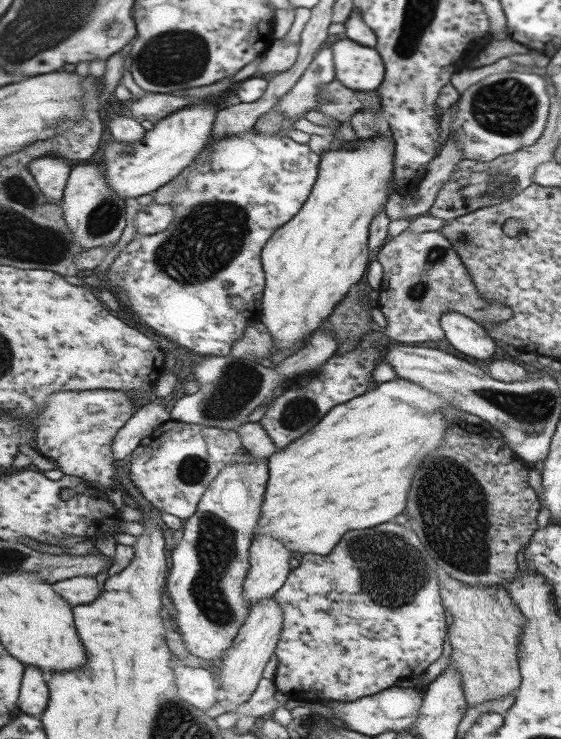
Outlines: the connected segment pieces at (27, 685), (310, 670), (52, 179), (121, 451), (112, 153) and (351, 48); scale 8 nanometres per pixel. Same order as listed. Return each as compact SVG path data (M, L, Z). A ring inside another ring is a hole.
M27 665L20 709L25 714L42 717L50 704L50 690L51 685L46 682L46 672L38 666Z
M390 524L376 526L372 530L354 530L352 534L344 536L344 542L339 542L340 550L332 550L332 553L322 556L320 554L305 554L300 565L286 581L286 584L274 594L278 607L283 611L284 624L282 637L279 639L276 649L278 666L274 674L273 682L277 690L286 693L294 700L323 701L326 698L352 702L362 696L370 696L384 689L396 685L400 678L415 678L421 675L432 663L442 656L444 650L444 638L446 638L446 618L444 618L443 600L440 600L439 567L434 558L426 552L423 544L420 544L419 536L410 530L406 524Z
M40 158L31 164L32 173L50 202L59 203L71 180L73 168L62 158Z
M144 404L142 408L128 421L126 427L120 429L120 434L114 441L114 454L118 460L124 460L133 455L156 427L169 421L171 415L166 411L165 404Z
M214 104L186 106L154 122L153 128L147 130L146 139L142 141L126 142L115 138L106 144L102 166L105 166L110 186L118 192L120 198L140 198L170 184L206 148L217 112L218 108Z
M341 39L334 43L332 46L332 52L334 52L334 70L336 70L336 80L340 84L344 84L346 88L354 91L376 91L378 86L382 84L384 80L384 64L382 60L374 50L374 47L362 46L358 42L354 42L352 39Z

